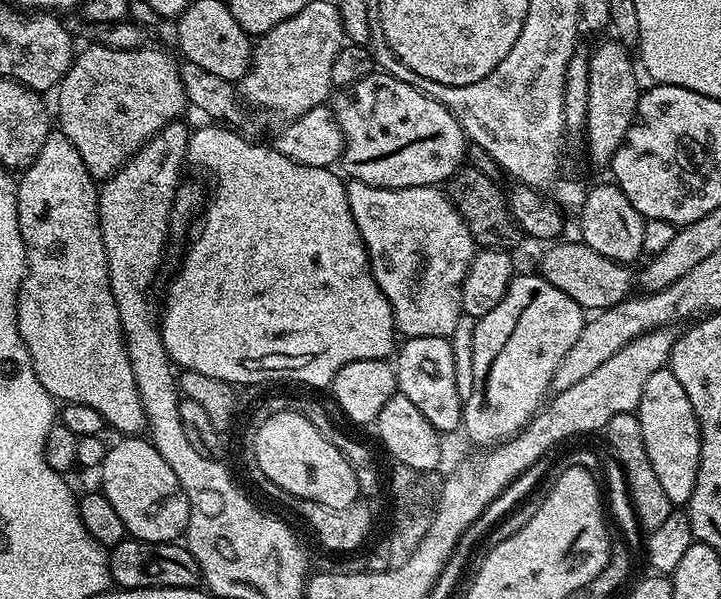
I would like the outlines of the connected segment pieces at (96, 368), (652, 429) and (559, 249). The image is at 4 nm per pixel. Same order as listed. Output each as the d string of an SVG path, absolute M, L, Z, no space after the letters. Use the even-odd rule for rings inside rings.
M59 130L49 131L46 142L42 142L42 150L38 150L31 166L23 169L21 176L24 177L19 177L16 186L16 205L28 266L16 309L18 330L30 354L34 374L53 400L90 406L101 415L109 429L117 428L125 437L135 437L147 429L148 415L134 383L134 370L130 366L118 306L110 290L106 246L100 229L97 181L90 174L86 162L82 162L78 150L74 150L74 142Z
M665 366L654 370L646 378L646 387L642 389L642 398L638 409L642 426L642 442L646 442L646 454L654 465L654 474L664 487L666 498L674 506L687 505L694 494L694 482L698 478L700 465L700 423L686 398L686 390L674 378L671 368Z
M582 242L560 243L553 243L549 247L553 248L541 258L538 268L539 275L543 276L546 282L550 282L550 286L558 286L562 294L574 298L574 302L578 302L585 310L603 310L629 299L633 291L632 284L634 288L634 272L629 265L602 258L598 250L590 250L590 246Z

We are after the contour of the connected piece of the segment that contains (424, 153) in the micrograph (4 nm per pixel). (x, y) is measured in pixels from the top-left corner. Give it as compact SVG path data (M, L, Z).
M373 70L369 76L362 78L362 82L354 82L351 88L337 91L334 99L331 101L330 107L336 113L336 120L340 124L340 131L344 133L342 165L344 164L345 173L343 172L343 175L358 182L366 182L375 188L426 188L439 185L441 182L447 182L451 180L455 172L460 171L462 165L465 163L464 155L467 154L468 148L470 149L470 141L465 136L462 126L456 121L454 114L449 112L446 106L442 106L434 98L422 94L414 86L410 86L406 82L398 82L398 78L388 75L386 72Z

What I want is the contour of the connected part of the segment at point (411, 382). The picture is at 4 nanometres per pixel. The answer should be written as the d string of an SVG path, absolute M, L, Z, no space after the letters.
M414 336L399 345L394 356L396 387L399 395L410 398L426 422L441 434L454 431L464 423L464 402L454 382L454 350L447 336Z

